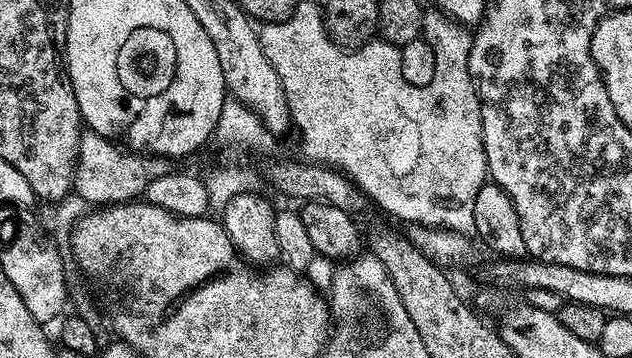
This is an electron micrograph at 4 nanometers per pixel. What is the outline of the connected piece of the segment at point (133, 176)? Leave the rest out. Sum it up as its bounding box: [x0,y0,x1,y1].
[74,131,159,206]

